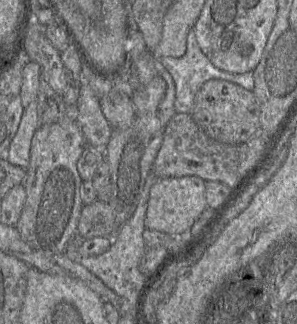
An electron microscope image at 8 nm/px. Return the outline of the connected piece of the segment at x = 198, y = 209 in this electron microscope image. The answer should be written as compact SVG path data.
M198 176L158 178L152 185L144 219L146 228L169 235L187 231L207 207L205 181Z

